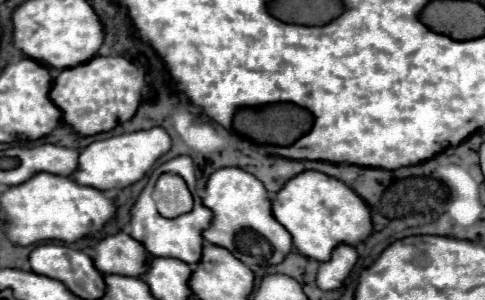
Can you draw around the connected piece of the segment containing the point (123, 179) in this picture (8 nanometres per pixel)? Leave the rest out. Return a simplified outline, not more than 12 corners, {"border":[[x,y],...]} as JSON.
{"border":[[160,126],[98,140],[72,178],[98,190],[144,178],[172,146]]}

